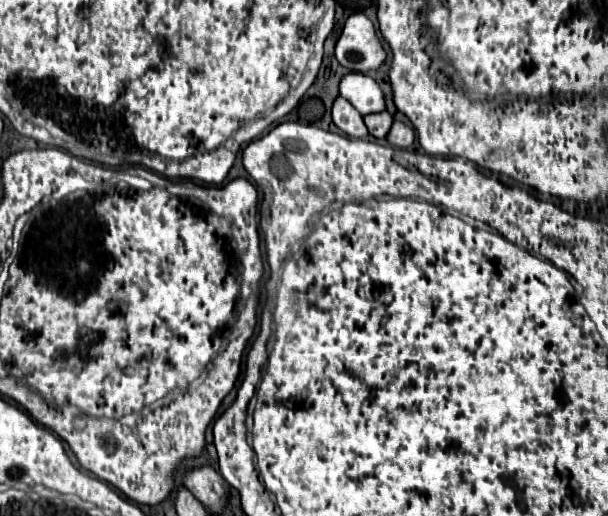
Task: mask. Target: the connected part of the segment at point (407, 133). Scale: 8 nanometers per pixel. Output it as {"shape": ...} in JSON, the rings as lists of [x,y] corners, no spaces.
{"shape":[[[394,122],[386,140],[396,148],[410,148],[414,138],[416,138],[416,132],[414,132],[412,126],[408,126],[404,122]]]}

